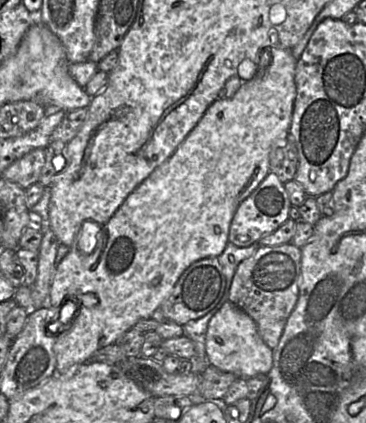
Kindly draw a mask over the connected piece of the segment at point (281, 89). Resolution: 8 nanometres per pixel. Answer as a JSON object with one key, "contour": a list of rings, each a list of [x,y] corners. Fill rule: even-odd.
{"contour":[[[271,47],[270,64],[266,69],[259,69],[254,74],[247,75],[244,79],[231,78],[223,88],[222,97],[215,100],[206,110],[195,128],[189,133],[185,140],[180,144],[176,151],[159,167],[157,167],[135,190],[128,195],[123,204],[115,214],[104,225],[100,232],[100,242],[98,249],[93,253],[85,254],[79,248],[81,237],[75,241],[70,250],[56,266],[49,293],[49,305],[52,307],[61,307],[67,304],[78,305],[74,317],[69,326],[58,336],[53,345],[53,351],[56,357],[56,374],[63,374],[74,365],[87,362],[90,357],[102,347],[113,344],[125,332],[132,329],[139,321],[149,318],[157,309],[160,309],[162,303],[170,296],[177,281],[184,271],[194,262],[208,257],[219,257],[229,243],[229,230],[233,217],[241,204],[266,178],[270,172],[270,154],[279,144],[285,142],[288,138],[291,125],[292,112],[296,97],[295,69],[297,59],[292,55],[291,49],[282,47]]]}

